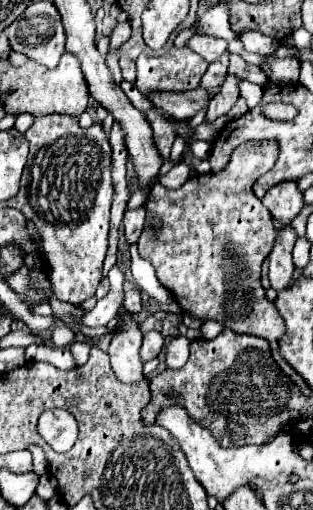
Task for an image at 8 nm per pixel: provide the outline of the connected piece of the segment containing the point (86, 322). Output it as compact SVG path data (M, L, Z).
M115 266L107 278L111 282L109 296L97 300L97 304L91 310L87 310L81 318L65 314L65 316L59 316L59 320L63 320L65 324L81 324L81 326L91 326L91 328L107 326L109 320L115 318L115 314L123 302L123 272Z

